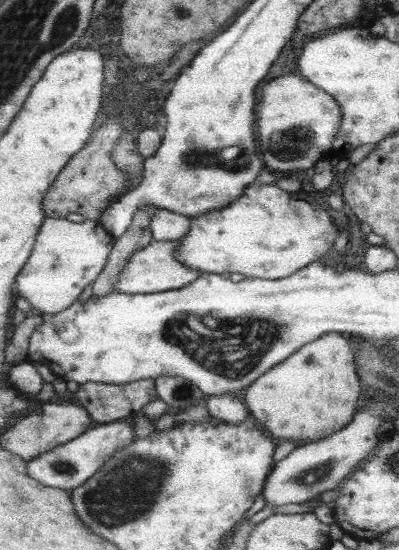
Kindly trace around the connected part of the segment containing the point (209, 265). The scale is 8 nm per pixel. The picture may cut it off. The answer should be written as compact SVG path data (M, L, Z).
M250 184L244 193L240 194L228 207L207 214L188 217L190 229L187 234L178 239L179 245L175 249L175 258L197 272L208 273L240 273L246 278L282 279L302 269L314 261L323 261L327 251L333 247L337 238L333 219L328 216L320 205L304 193L286 193L282 188L271 184Z

